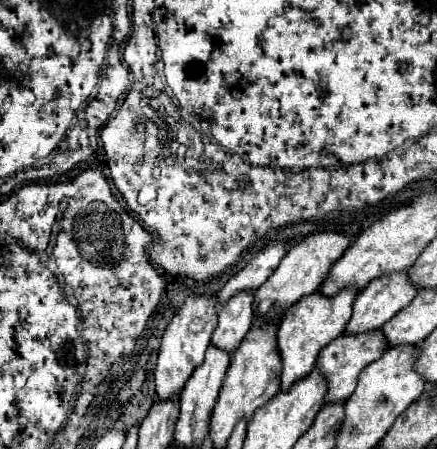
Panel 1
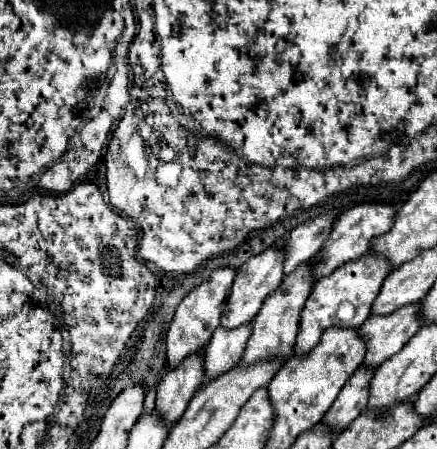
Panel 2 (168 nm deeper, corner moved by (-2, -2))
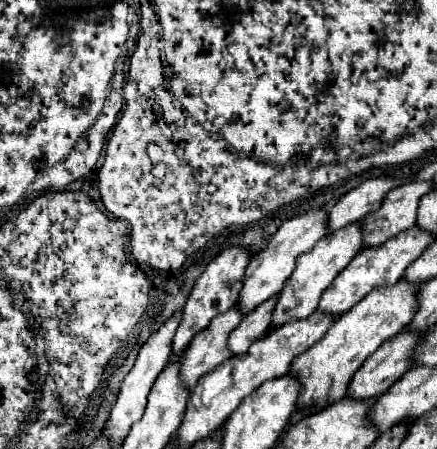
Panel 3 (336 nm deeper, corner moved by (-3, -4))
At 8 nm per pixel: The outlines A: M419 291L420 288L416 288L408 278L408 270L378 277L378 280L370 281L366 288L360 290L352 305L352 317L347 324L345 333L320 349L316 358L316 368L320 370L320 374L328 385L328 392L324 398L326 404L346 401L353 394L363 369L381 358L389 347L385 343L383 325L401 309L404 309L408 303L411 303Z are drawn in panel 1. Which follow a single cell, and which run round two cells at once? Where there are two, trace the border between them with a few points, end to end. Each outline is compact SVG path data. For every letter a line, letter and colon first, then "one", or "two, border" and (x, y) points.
A: two, border (381, 328), (372, 328), (369, 331), (360, 333), (345, 333)

